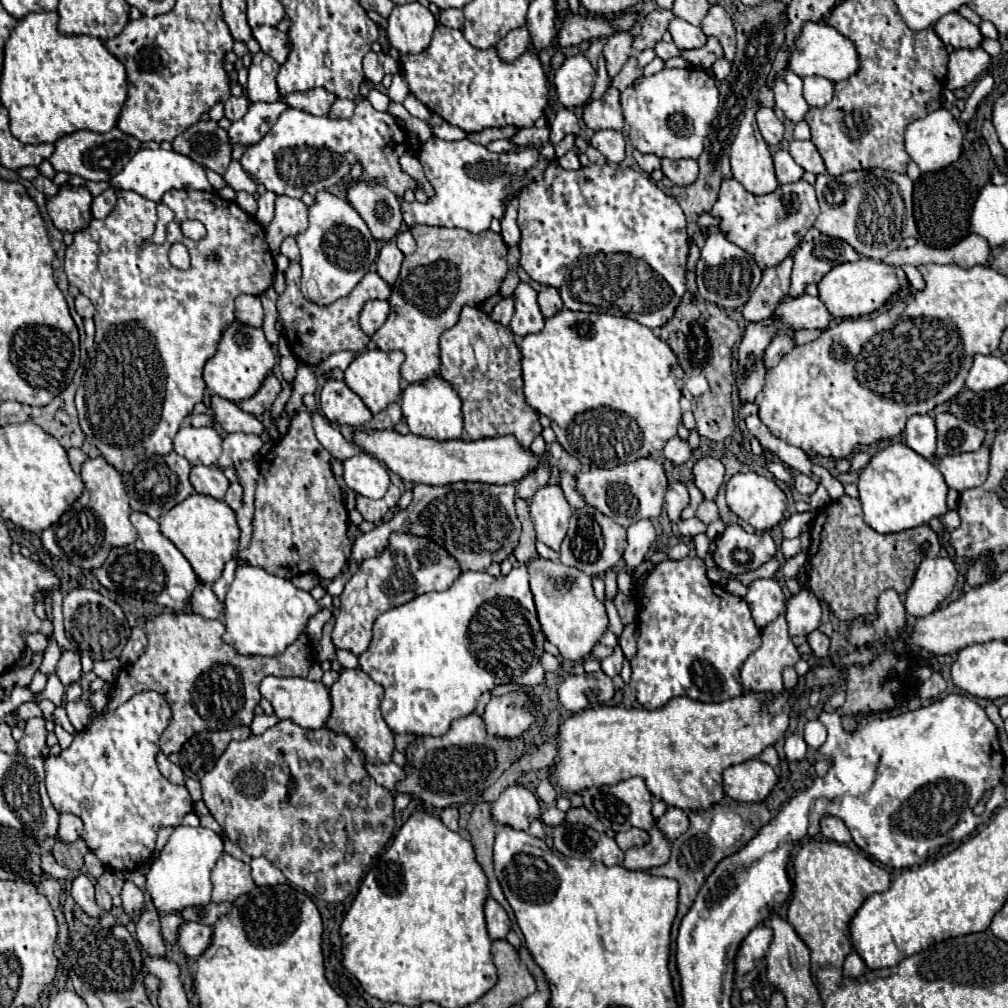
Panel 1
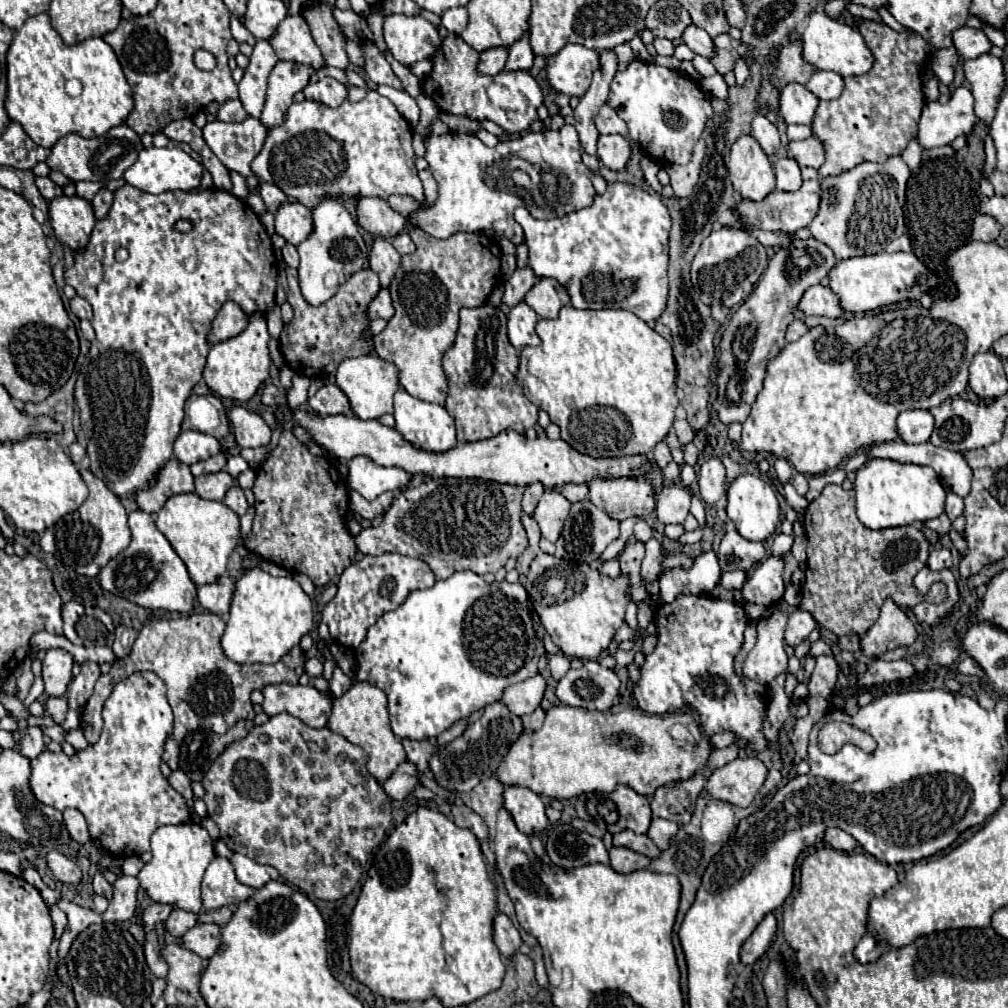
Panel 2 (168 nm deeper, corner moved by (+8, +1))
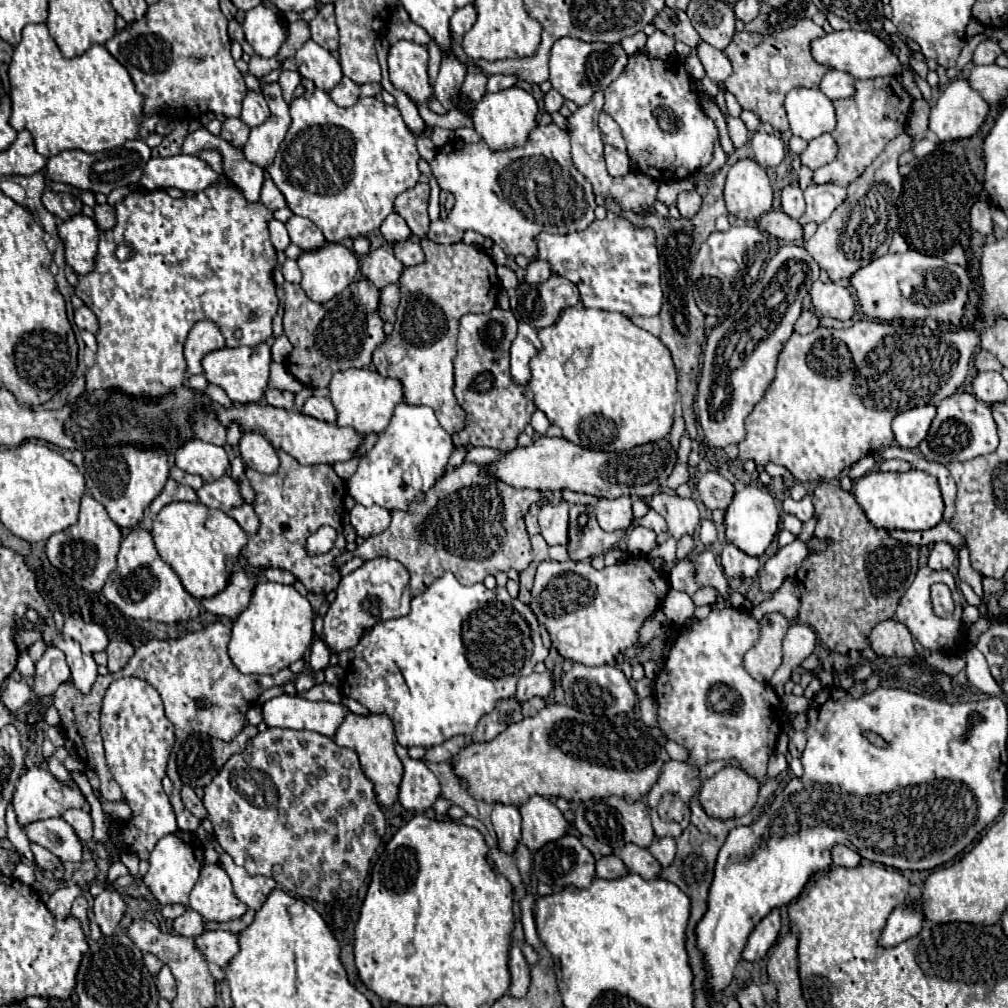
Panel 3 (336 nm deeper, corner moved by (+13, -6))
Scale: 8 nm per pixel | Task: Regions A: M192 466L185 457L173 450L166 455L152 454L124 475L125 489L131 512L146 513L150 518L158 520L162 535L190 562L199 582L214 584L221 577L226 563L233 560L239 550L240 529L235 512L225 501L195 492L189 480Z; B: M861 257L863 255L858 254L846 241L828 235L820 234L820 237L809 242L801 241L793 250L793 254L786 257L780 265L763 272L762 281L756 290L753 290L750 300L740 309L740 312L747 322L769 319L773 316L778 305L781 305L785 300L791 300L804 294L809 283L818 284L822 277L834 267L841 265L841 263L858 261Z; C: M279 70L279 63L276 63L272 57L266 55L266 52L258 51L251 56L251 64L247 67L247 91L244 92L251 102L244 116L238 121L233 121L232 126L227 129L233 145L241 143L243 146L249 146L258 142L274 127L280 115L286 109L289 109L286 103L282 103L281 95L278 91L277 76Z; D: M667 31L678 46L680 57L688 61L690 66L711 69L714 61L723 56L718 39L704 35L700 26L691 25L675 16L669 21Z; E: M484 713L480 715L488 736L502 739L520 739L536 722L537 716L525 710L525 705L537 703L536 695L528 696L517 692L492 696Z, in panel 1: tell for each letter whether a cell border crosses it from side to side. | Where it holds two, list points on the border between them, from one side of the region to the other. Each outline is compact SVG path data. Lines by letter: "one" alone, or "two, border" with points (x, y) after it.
A: two, border (194, 492), (172, 506), (158, 520)
B: two, border (791, 256), (792, 268), (787, 299)
C: two, border (280, 100), (274, 102), (250, 102)
D: two, border (707, 36), (701, 46), (679, 50)
E: one

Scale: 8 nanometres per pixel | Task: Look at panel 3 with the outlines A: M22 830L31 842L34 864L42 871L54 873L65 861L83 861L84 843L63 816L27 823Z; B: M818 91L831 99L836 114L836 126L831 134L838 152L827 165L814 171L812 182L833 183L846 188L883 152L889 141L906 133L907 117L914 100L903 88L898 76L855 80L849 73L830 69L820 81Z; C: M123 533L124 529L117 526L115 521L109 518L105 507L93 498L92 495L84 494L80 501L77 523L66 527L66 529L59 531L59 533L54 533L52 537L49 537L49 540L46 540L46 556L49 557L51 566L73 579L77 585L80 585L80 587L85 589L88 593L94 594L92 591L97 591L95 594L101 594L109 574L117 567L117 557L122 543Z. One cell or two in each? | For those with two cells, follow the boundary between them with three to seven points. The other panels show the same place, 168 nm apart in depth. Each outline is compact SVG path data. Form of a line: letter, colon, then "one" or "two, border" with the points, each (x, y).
A: two, border (31, 844), (35, 843), (47, 848), (63, 862)
B: two, border (856, 80), (853, 84), (853, 91), (849, 96), (832, 100)
C: one

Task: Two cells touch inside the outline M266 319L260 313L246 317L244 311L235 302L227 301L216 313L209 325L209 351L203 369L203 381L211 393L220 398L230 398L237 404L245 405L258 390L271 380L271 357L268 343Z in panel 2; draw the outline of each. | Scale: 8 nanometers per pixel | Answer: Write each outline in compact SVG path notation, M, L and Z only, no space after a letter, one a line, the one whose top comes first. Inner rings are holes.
M227 301L209 325L207 336L209 347L217 342L224 342L224 340L238 336L246 330L248 324L249 317L246 317L242 308L235 302Z
M254 314L249 317L249 324L244 332L209 347L203 369L203 381L210 388L211 393L245 405L267 381L271 380L269 370L272 363L268 346L271 337L266 324L263 315Z

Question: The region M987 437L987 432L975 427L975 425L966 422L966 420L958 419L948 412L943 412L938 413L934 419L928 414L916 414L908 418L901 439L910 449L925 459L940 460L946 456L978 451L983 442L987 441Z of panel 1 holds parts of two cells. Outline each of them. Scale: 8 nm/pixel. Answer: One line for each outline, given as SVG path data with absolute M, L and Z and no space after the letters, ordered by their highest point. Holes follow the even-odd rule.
M948 412L938 413L934 419L937 445L933 458L936 460L978 451L983 442L987 441L987 432Z
M916 414L908 418L901 439L918 455L933 460L937 445L935 419L928 414Z

